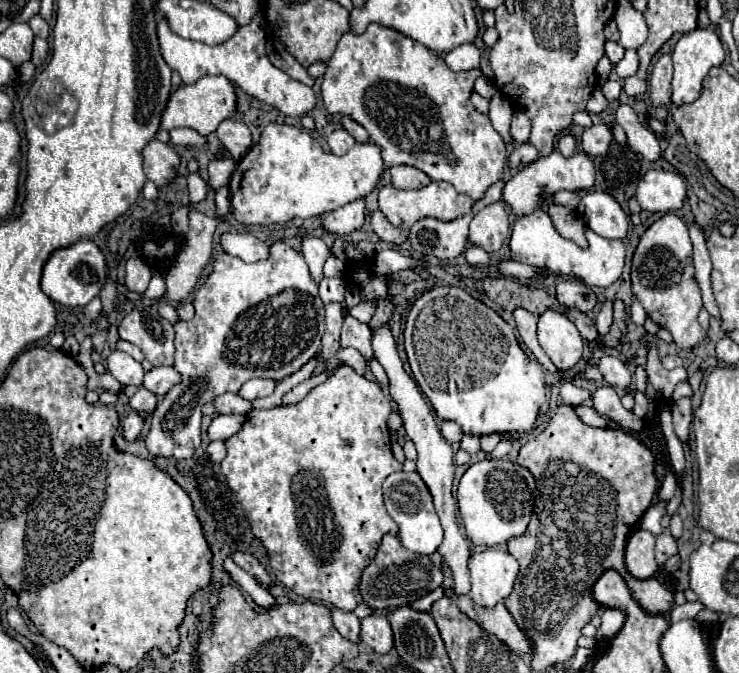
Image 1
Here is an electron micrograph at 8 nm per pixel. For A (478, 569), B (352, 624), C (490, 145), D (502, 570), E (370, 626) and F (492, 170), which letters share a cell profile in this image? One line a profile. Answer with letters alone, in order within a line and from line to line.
A D
B
C F
E

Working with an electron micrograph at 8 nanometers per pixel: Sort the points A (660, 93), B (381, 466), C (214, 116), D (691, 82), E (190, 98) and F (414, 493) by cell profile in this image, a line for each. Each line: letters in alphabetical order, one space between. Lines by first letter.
A
B
C E
D
F

